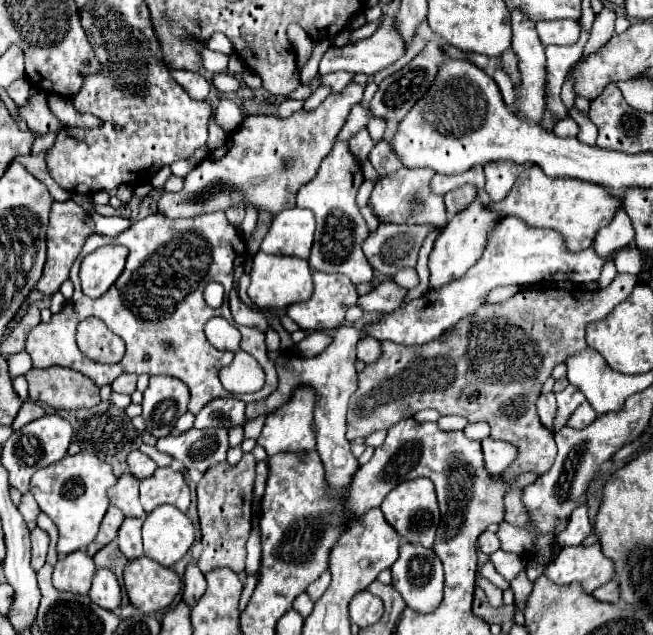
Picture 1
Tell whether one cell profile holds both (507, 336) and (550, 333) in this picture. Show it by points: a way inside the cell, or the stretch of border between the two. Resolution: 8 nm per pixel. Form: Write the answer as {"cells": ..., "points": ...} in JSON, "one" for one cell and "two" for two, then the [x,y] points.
{"cells":"one","points":[[529,336]]}

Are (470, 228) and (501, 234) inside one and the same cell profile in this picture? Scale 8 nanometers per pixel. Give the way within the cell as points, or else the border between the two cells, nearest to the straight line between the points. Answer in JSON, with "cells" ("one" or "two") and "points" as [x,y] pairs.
{"cells":"two","points":[[429,290],[438,290],[448,283],[461,279],[477,263],[477,260],[482,257],[482,253],[484,253],[486,248],[488,233],[503,216]]}

